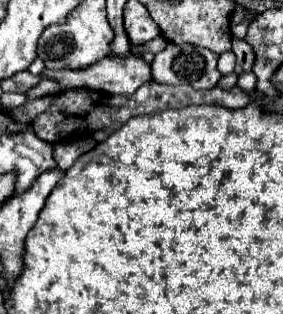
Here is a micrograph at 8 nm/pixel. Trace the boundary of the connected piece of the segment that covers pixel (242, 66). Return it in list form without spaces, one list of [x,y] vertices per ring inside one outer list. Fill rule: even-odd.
[[[232,40],[232,52],[236,54],[236,74],[242,74],[242,72],[248,72],[252,70],[252,64],[254,64],[254,50],[252,46],[246,42],[246,40]]]

